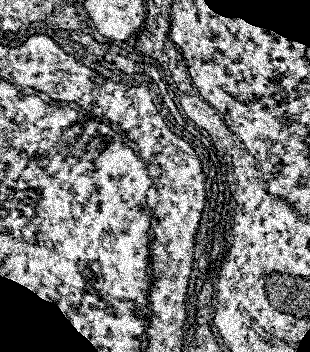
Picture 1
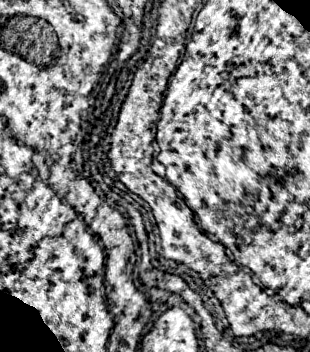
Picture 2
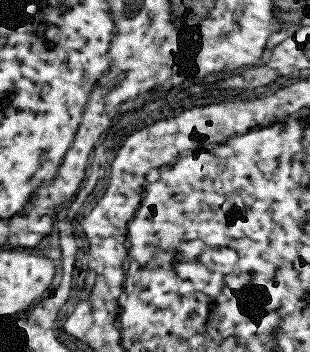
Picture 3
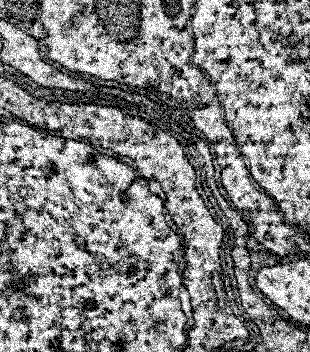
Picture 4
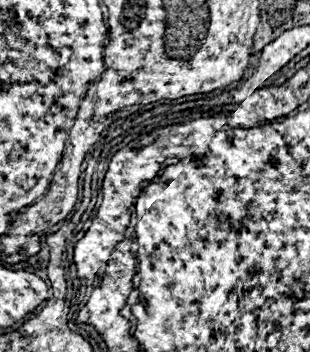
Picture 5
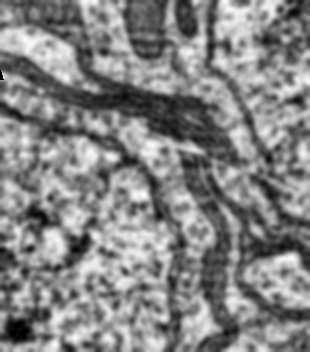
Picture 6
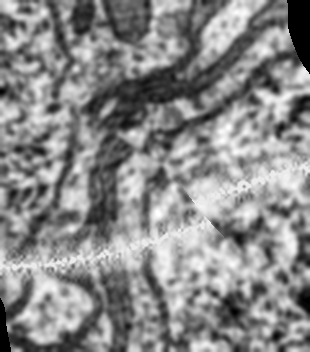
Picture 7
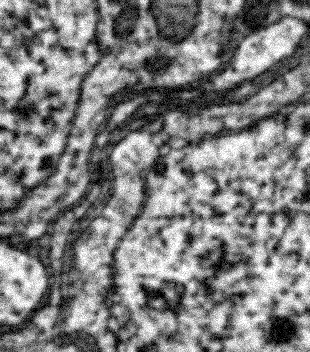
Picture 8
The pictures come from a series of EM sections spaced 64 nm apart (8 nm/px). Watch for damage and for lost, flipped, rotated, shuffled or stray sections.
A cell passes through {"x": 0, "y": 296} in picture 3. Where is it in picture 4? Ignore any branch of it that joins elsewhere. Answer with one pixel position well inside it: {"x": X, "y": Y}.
{"x": 295, "y": 288}

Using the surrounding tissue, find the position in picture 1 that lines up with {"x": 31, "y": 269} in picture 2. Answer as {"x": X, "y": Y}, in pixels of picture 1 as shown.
{"x": 261, "y": 78}

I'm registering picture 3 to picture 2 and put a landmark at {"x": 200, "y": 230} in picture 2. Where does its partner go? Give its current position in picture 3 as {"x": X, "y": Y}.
{"x": 128, "y": 228}

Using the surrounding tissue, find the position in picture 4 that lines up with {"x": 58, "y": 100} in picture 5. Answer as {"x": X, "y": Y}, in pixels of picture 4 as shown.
{"x": 240, "y": 85}

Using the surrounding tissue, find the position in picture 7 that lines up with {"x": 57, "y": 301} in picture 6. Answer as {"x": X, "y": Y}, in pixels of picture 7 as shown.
{"x": 281, "y": 310}

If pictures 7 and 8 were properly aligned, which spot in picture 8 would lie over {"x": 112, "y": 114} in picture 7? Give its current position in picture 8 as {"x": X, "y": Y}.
{"x": 127, "y": 118}

